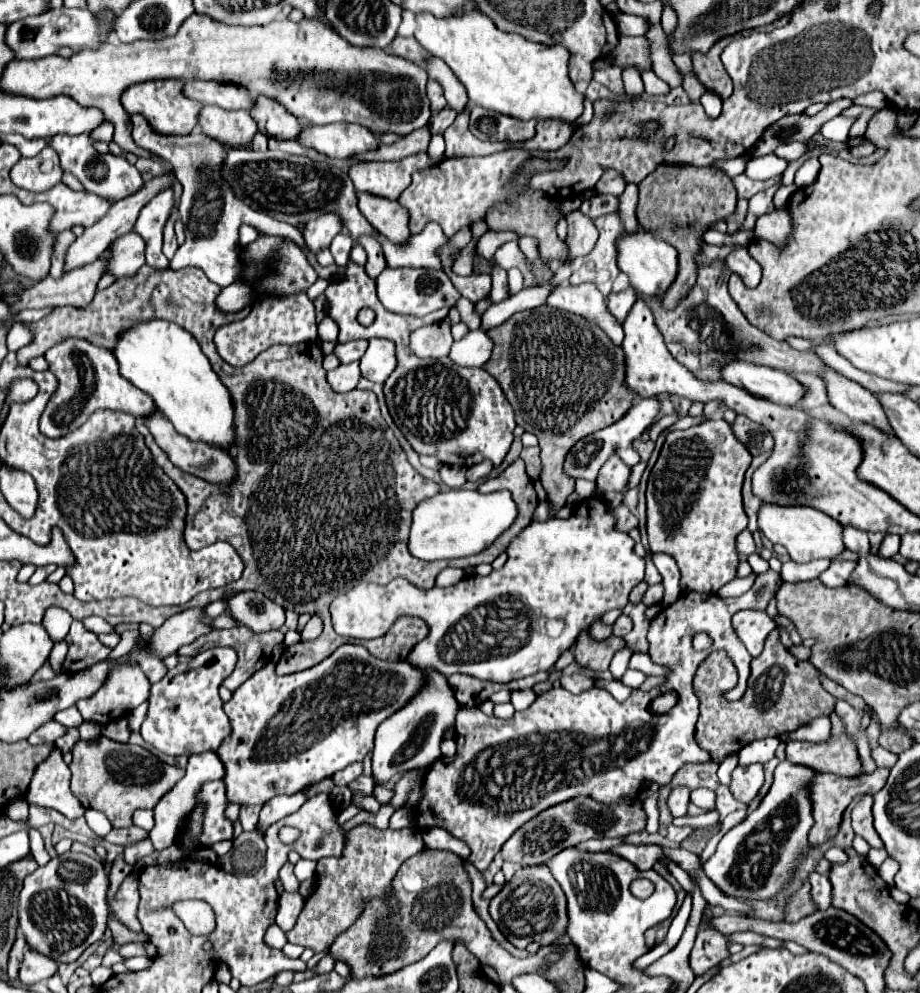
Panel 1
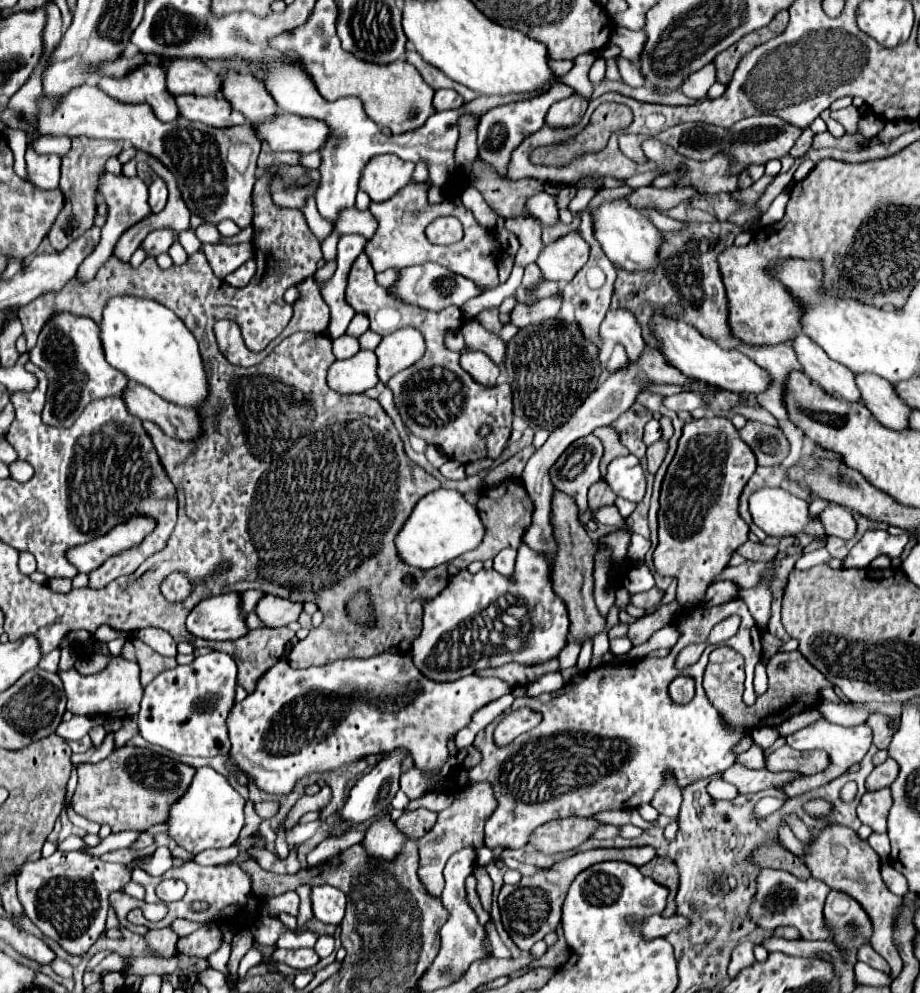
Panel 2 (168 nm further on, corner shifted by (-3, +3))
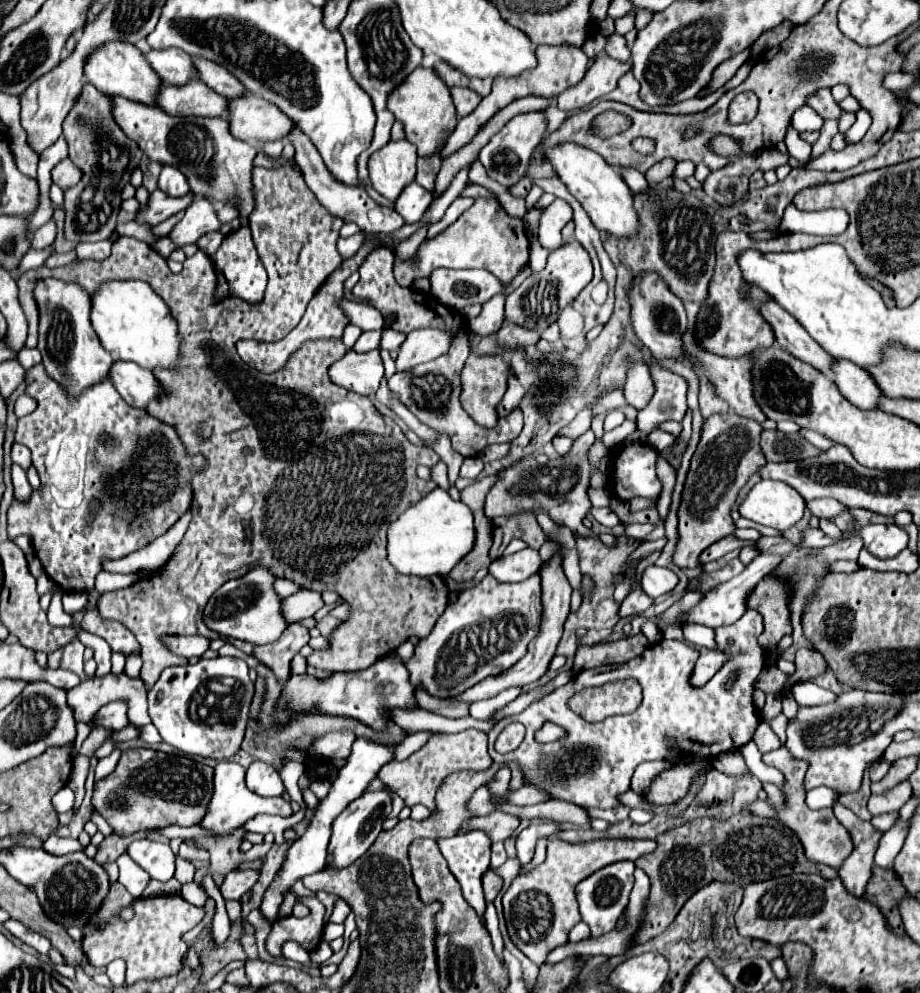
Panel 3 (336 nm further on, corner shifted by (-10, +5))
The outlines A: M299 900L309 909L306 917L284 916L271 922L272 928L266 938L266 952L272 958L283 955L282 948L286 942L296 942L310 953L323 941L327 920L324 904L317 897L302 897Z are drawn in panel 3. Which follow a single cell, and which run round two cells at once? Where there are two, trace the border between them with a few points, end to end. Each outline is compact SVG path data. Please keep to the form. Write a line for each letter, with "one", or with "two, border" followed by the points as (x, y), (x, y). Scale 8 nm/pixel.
A: one

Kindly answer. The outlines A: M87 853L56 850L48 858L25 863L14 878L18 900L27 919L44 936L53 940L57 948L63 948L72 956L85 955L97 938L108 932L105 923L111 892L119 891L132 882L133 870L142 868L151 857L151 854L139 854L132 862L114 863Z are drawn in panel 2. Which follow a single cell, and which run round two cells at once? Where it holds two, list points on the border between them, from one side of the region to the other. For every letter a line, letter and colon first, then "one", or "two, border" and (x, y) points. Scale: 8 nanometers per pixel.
A: one

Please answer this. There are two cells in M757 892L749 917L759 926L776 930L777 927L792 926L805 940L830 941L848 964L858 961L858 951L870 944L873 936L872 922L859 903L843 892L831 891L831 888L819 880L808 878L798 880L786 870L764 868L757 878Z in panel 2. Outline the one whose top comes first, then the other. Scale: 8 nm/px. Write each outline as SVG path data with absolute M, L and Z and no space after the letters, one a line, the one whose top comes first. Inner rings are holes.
M764 868L759 873L757 885L755 899L749 909L749 917L756 924L772 931L777 927L792 926L799 930L800 938L805 940L832 940L824 925L824 904L832 891L823 880L814 877L798 880L786 870Z
M829 892L824 904L824 925L832 935L830 943L834 945L840 956L843 956L843 959L851 965L857 963L858 951L866 944L870 944L874 933L872 922L865 910L854 898L843 892Z

